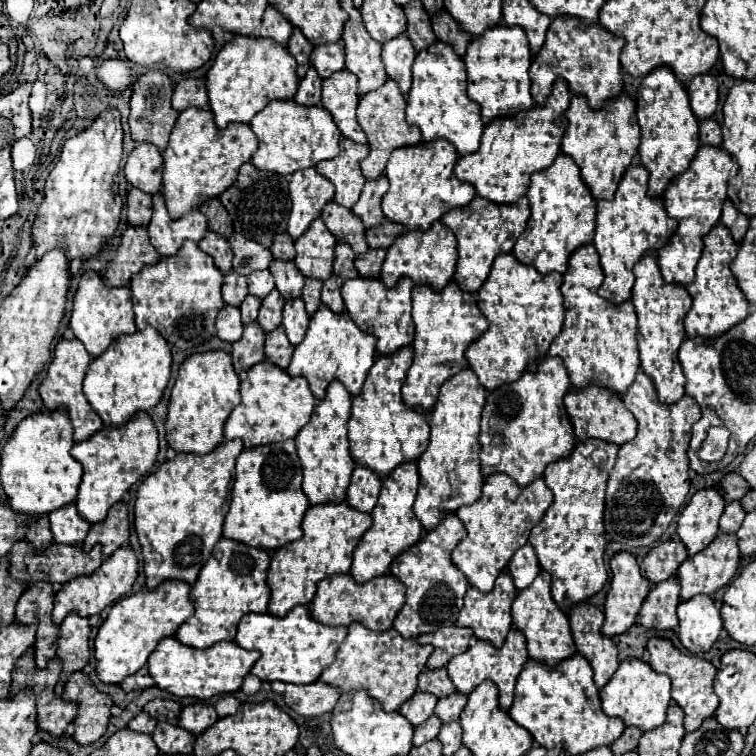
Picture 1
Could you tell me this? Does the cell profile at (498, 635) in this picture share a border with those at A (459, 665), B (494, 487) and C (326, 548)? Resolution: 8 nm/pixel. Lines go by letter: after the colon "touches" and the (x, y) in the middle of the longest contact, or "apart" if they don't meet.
A: touches (491, 643)
B: touches (491, 589)
C: apart

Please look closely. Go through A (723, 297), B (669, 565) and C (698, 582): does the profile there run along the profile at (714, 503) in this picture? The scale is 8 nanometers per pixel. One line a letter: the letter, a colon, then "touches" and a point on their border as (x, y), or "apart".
A: apart
B: touches (683, 544)
C: touches (705, 547)

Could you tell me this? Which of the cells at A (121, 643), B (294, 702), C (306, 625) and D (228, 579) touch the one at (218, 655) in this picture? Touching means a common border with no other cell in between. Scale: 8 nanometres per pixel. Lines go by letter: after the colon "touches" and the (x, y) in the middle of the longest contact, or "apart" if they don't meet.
A: touches (156, 646)
B: apart
C: touches (248, 649)
D: touches (200, 649)

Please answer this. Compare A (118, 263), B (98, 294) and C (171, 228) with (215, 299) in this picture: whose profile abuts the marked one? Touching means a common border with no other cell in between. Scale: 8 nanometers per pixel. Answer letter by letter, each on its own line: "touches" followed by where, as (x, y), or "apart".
A: touches (142, 268)
B: touches (132, 307)
C: touches (180, 248)

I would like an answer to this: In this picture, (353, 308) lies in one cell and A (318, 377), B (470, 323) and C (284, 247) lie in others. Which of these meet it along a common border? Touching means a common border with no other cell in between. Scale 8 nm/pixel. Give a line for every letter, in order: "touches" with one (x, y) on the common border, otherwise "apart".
A: touches (363, 332)
B: touches (412, 316)
C: apart

